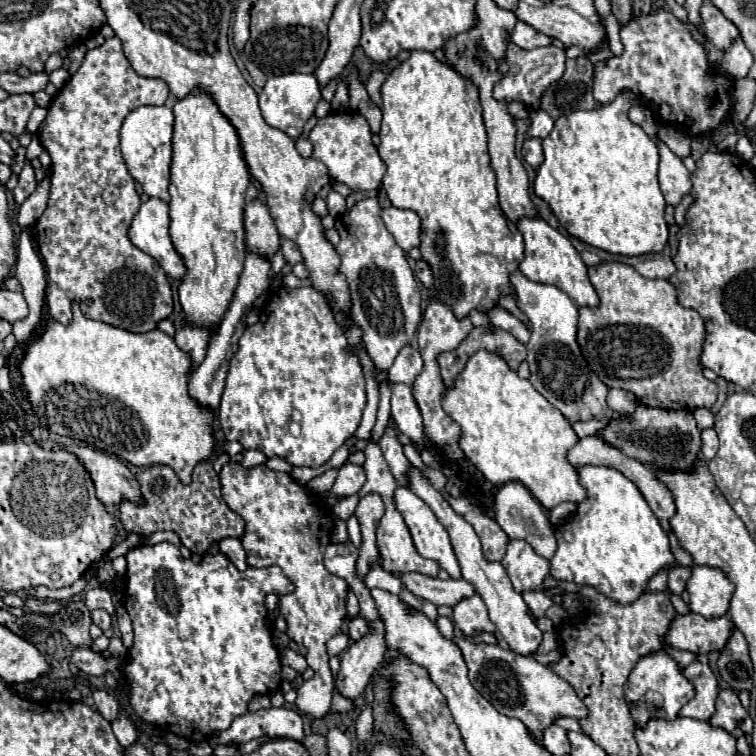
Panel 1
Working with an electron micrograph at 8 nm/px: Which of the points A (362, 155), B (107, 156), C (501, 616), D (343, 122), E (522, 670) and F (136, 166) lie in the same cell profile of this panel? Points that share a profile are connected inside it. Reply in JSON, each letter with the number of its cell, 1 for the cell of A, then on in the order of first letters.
{"A":1,"B":2,"C":3,"D":1,"E":4,"F":5}

